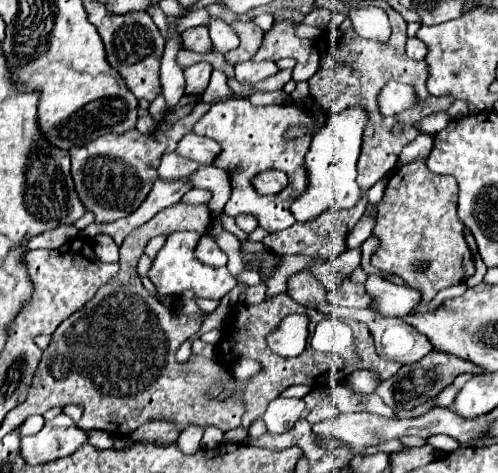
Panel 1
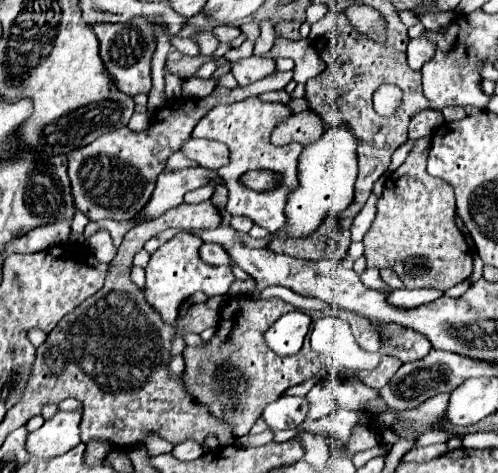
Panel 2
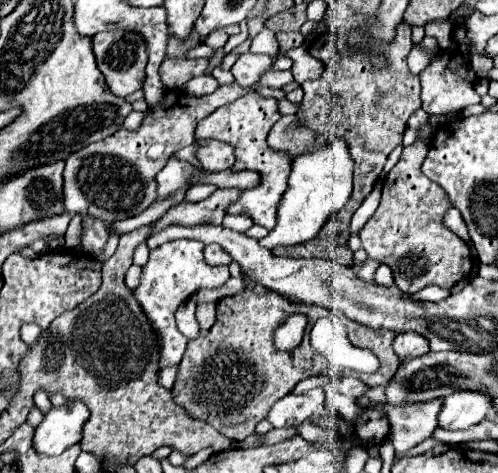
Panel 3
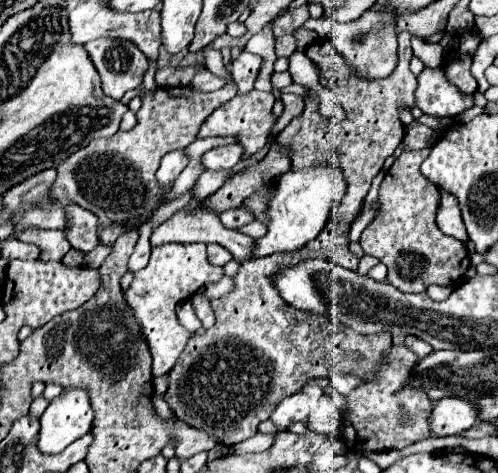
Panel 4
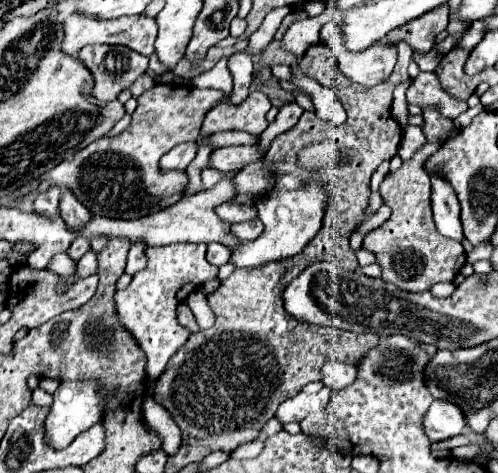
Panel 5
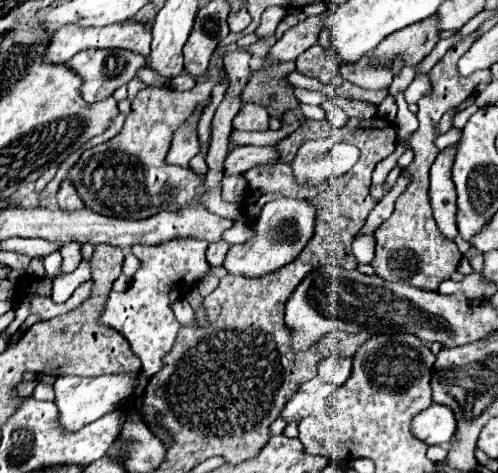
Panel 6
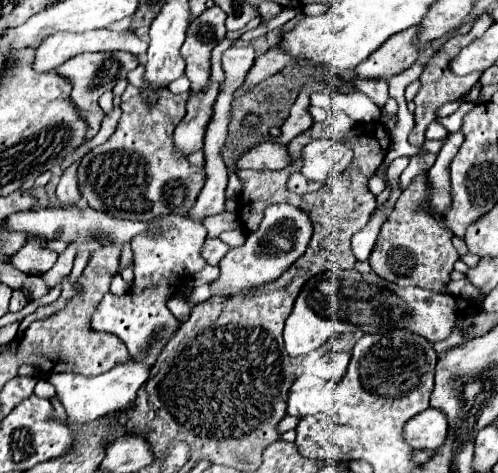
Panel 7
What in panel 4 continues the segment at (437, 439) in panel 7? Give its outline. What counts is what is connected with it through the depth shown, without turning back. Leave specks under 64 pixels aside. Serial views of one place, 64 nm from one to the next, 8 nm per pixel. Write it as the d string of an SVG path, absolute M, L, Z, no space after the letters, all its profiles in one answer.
M448 396L436 402L430 416L430 430L436 436L452 436L472 428L478 420L480 420L480 410L476 404L464 398Z

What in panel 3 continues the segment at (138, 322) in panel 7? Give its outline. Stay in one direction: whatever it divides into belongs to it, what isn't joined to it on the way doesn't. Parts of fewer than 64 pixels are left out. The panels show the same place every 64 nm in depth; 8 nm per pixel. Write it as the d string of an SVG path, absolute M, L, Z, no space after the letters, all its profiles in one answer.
M172 240L156 250L150 252L148 264L142 268L140 286L134 290L136 300L140 300L140 306L144 312L148 312L148 318L154 322L154 328L160 332L160 366L166 368L170 364L178 364L182 360L186 338L180 334L174 322L174 314L182 302L186 302L194 292L198 290L216 290L226 284L230 278L228 266L208 266L202 256L204 244L196 240Z

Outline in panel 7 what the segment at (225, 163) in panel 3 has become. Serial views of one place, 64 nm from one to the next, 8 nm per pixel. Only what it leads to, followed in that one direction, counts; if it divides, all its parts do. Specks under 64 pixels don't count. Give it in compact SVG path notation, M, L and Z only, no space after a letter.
M262 142L250 150L246 150L234 166L234 172L254 168L254 170L280 170L288 166L292 160L288 156L286 146L274 142Z

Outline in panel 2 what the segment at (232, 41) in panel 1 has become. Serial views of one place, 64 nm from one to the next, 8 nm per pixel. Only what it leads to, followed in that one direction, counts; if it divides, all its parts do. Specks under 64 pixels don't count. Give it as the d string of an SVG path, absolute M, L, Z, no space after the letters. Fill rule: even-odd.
M231 25L230 26L217 26L213 29L213 33L216 36L216 38L219 40L219 46L217 50L212 55L212 58L219 58L221 56L224 56L224 54L231 49L231 41L238 37L240 35L240 29L236 26ZM222 28L225 28L224 30L220 30ZM227 30L233 30L232 33L226 32ZM223 31L223 32L222 32ZM235 31L235 32L234 32ZM238 31L238 32L237 32Z

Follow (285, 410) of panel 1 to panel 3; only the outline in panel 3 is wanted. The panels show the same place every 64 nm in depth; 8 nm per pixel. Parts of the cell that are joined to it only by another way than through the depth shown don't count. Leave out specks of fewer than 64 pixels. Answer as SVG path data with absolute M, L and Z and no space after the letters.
M288 394L270 408L268 422L274 428L290 428L306 422L312 416L312 412L314 412L314 404L306 394L302 396Z

